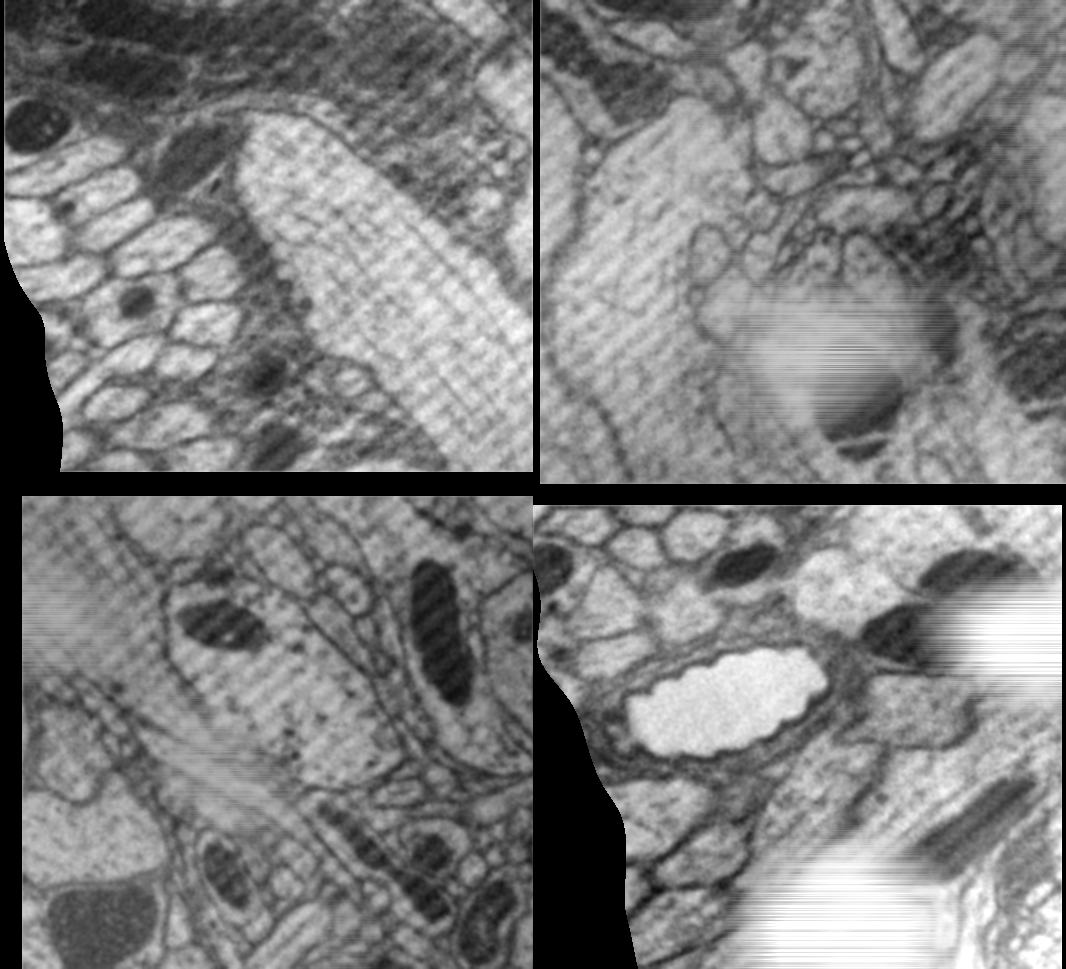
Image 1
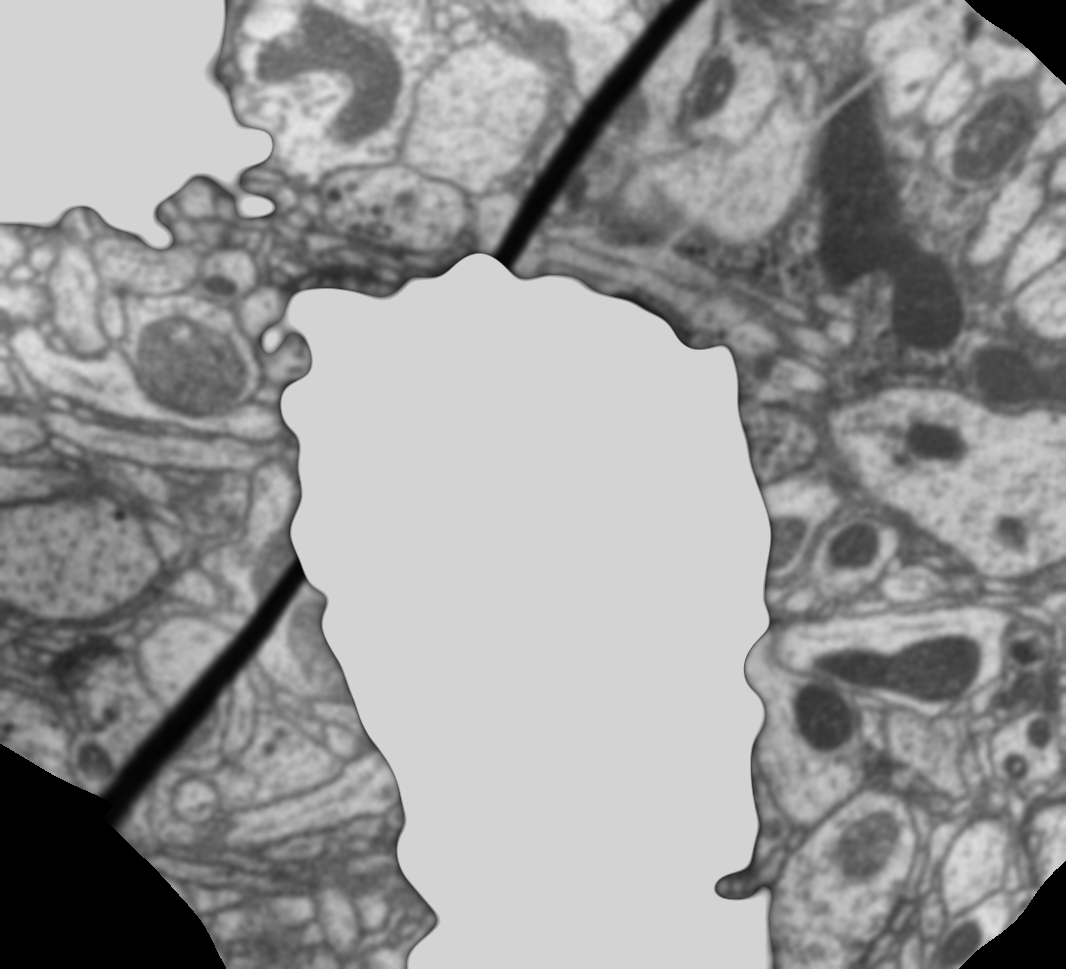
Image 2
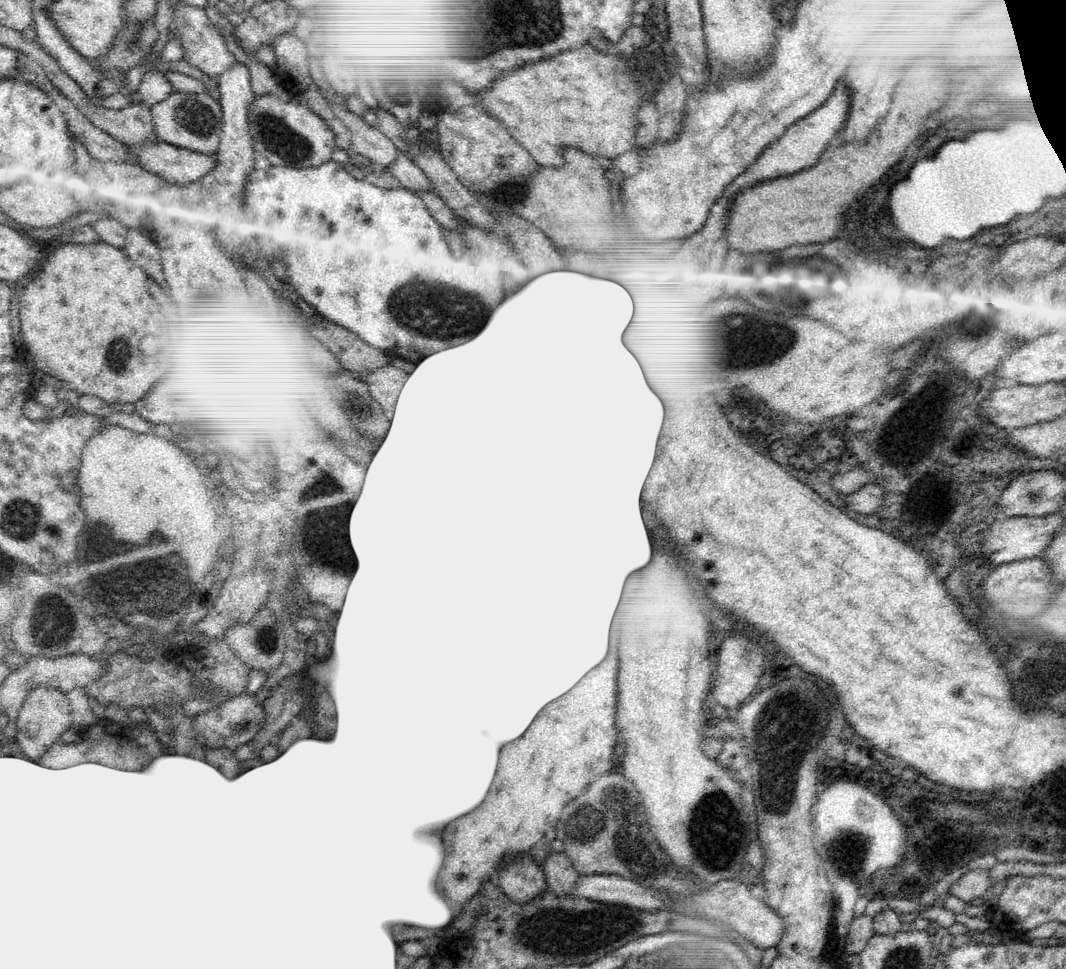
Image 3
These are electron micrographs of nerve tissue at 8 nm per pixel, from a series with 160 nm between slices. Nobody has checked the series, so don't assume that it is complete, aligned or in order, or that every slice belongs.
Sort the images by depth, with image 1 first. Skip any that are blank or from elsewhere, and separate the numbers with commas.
1, 3, 2

